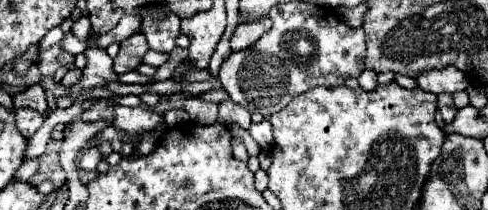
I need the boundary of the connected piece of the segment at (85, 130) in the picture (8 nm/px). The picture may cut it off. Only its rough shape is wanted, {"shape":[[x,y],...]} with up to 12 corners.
{"shape":[[71,121],[61,147],[61,167],[75,175],[79,151],[93,143],[107,121]]}

